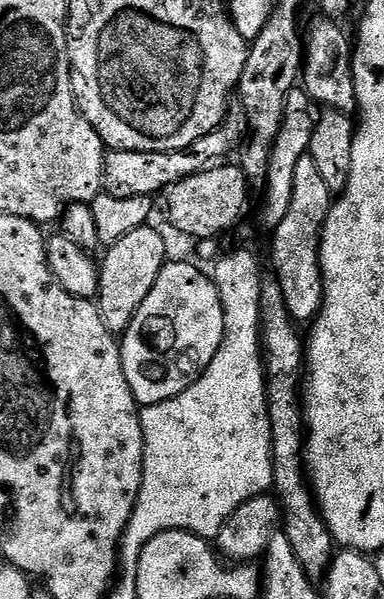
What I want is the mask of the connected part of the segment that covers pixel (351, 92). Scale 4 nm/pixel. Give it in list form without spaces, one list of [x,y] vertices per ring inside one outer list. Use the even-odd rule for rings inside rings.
[[[317,17],[310,23],[310,32],[304,35],[304,62],[300,76],[301,86],[315,104],[323,103],[323,108],[332,111],[350,113],[357,106],[356,91],[354,89],[354,74],[352,73],[352,39],[337,27],[335,20],[330,17]]]

